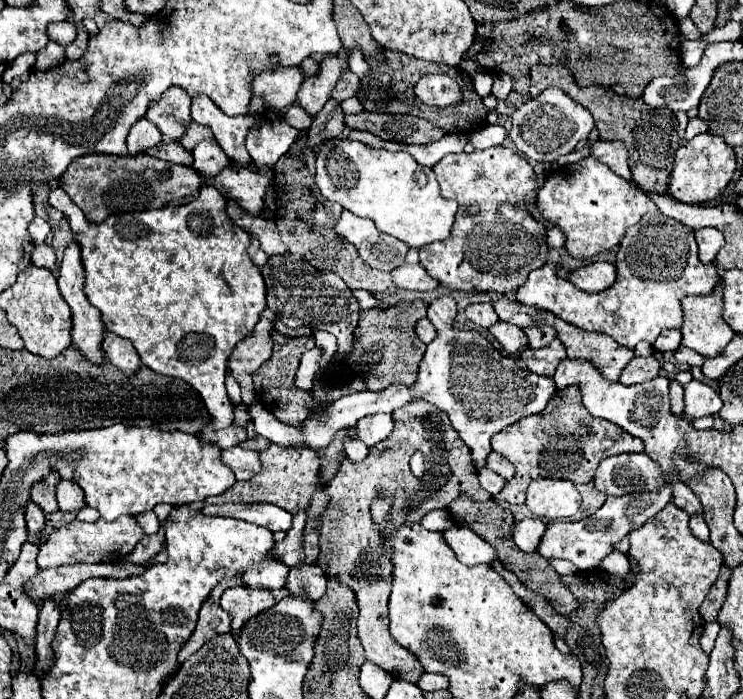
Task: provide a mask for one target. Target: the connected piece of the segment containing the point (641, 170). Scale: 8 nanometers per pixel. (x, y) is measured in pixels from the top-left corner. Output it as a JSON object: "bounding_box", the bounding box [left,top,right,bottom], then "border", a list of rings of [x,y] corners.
{"bounding_box":[529,65,679,193],"border":[[[533,65],[531,67],[531,89],[529,95],[535,97],[547,87],[561,87],[569,97],[585,105],[599,129],[601,141],[623,141],[629,151],[629,169],[633,175],[633,183],[647,193],[669,193],[669,181],[673,171],[675,151],[679,149],[679,135],[677,135],[677,117],[673,111],[665,107],[647,107],[641,99],[631,99],[625,95],[615,95],[605,87],[587,87],[581,89],[571,69],[563,65]]]}

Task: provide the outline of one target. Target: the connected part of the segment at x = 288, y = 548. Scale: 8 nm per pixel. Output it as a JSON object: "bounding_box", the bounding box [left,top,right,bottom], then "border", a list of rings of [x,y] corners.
{"bounding_box":[275,511,307,567],"border":[[[301,511],[297,515],[293,515],[293,527],[287,533],[287,537],[283,541],[279,541],[275,545],[275,557],[289,563],[289,567],[297,567],[303,563],[303,529],[307,523],[307,515]]]}

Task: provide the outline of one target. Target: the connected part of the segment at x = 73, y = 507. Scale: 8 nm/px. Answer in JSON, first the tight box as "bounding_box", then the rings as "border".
{"bounding_box":[57,481,87,511],"border":[[[59,481],[57,501],[61,511],[79,511],[81,507],[87,505],[83,489],[79,489],[77,483],[71,483],[71,481]]]}

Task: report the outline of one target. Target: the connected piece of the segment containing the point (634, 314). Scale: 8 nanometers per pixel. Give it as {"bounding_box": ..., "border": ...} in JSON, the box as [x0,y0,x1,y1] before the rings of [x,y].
{"bounding_box":[517,213,721,349],"border":[[[661,213],[647,215],[647,219],[627,229],[615,265],[617,281],[613,287],[605,293],[585,293],[557,275],[557,263],[545,263],[531,271],[527,281],[517,289],[517,301],[549,311],[579,329],[605,333],[619,345],[633,349],[639,341],[653,345],[663,329],[679,329],[683,325],[681,299],[687,295],[711,295],[721,283],[717,265],[703,265],[699,261],[693,231]]]}

